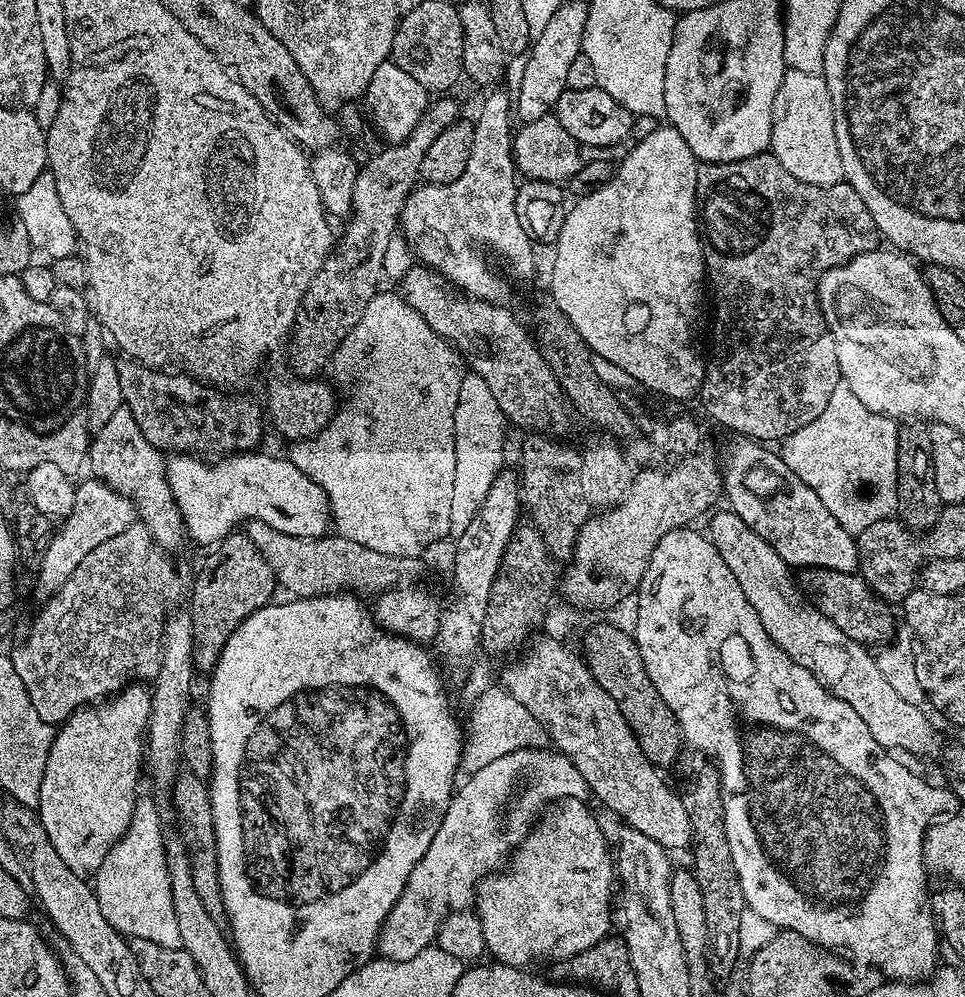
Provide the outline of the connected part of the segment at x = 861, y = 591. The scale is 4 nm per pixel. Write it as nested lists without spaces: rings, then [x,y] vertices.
[[[810,568],[801,571],[798,576],[798,587],[814,605],[842,634],[854,638],[865,646],[883,645],[893,639],[898,628],[898,620],[892,617],[889,601],[880,599],[873,592],[864,577],[856,572],[839,572],[825,568]]]

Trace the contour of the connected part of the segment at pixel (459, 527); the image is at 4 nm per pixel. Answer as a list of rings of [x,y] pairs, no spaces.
[[[467,373],[459,388],[459,404],[453,412],[455,418],[455,472],[453,497],[450,502],[450,530],[449,535],[453,536],[455,532],[464,534],[474,517],[481,509],[482,503],[486,500],[486,495],[490,492],[490,486],[493,485],[494,478],[503,469],[504,464],[504,442],[506,440],[506,427],[504,415],[501,407],[494,399],[494,394],[490,391],[490,386],[482,381],[482,378],[476,373]]]

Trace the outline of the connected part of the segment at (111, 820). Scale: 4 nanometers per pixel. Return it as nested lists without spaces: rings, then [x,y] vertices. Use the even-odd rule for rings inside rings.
[[[129,686],[103,702],[77,710],[69,720],[59,725],[52,737],[40,783],[38,815],[62,862],[80,876],[95,874],[102,862],[106,862],[106,854],[110,854],[130,826],[138,799],[136,787],[140,784],[140,764],[142,768],[146,760],[146,733],[151,714],[151,691],[144,686]]]

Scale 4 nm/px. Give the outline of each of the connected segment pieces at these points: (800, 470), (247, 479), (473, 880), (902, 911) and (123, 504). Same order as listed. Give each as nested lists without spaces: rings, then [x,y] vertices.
[[[841,383],[835,390],[834,394],[830,394],[830,406],[826,406],[826,410],[822,410],[822,414],[818,414],[818,418],[814,418],[814,422],[810,422],[810,426],[802,426],[802,430],[798,430],[793,436],[788,437],[786,446],[779,449],[780,457],[786,462],[786,466],[790,466],[790,470],[794,470],[794,474],[798,474],[798,478],[802,478],[802,482],[806,482],[806,486],[810,486],[810,490],[814,490],[814,494],[818,494],[818,498],[822,498],[822,506],[826,506],[826,510],[830,510],[830,514],[834,514],[834,518],[838,518],[838,522],[844,528],[849,530],[859,530],[870,526],[872,520],[887,520],[890,514],[897,511],[896,506],[896,430],[898,424],[893,417],[881,416],[879,412],[872,412],[862,402],[858,402],[858,398],[854,396],[854,390],[850,390],[848,385]]]
[[[253,450],[251,452],[234,452],[226,456],[213,459],[209,462],[204,458],[197,458],[192,454],[172,454],[167,457],[166,467],[168,470],[168,481],[170,482],[170,490],[174,494],[174,502],[178,504],[178,510],[184,519],[184,531],[189,541],[193,540],[196,544],[208,544],[207,546],[215,546],[220,541],[225,540],[233,530],[239,529],[242,522],[250,520],[261,520],[266,522],[266,526],[270,526],[274,530],[282,530],[282,534],[294,534],[298,538],[316,539],[317,536],[323,536],[330,528],[330,513],[328,510],[328,496],[322,490],[322,486],[318,486],[318,482],[314,482],[310,478],[306,478],[306,474],[302,474],[302,470],[298,470],[298,466],[294,466],[294,462],[290,458],[284,460],[280,456],[267,456],[264,450]]]
[[[551,747],[523,748],[514,754],[494,758],[490,766],[482,766],[482,770],[471,773],[468,781],[462,784],[453,791],[450,806],[438,826],[438,834],[434,834],[430,846],[426,846],[426,854],[422,854],[418,866],[410,870],[410,878],[398,902],[394,902],[390,914],[386,914],[386,922],[380,927],[376,939],[379,955],[384,955],[388,959],[385,961],[393,965],[415,960],[418,954],[429,951],[435,945],[436,931],[445,918],[451,912],[467,909],[475,901],[476,885],[483,877],[497,871],[513,850],[524,843],[545,809],[557,800],[584,800],[590,792],[570,757]]]
[[[685,526],[670,530],[670,534],[666,534],[658,542],[658,546],[654,546],[650,566],[646,566],[646,574],[634,593],[634,635],[642,654],[642,662],[646,662],[646,674],[650,674],[650,682],[654,682],[662,702],[666,702],[666,706],[680,721],[683,739],[687,743],[689,740],[698,751],[709,752],[716,759],[713,761],[720,770],[726,840],[730,842],[730,854],[742,886],[745,905],[750,909],[751,915],[753,912],[766,923],[773,924],[773,929],[797,932],[802,934],[802,938],[820,945],[821,948],[839,950],[853,961],[867,962],[879,969],[889,981],[923,981],[936,971],[936,955],[940,952],[940,944],[942,948],[930,900],[928,904],[929,873],[924,862],[924,833],[930,827],[928,816],[934,815],[936,808],[944,804],[942,792],[946,790],[945,785],[920,784],[919,774],[911,772],[902,761],[895,760],[892,757],[895,755],[889,749],[883,748],[874,738],[874,734],[870,734],[866,722],[862,722],[862,718],[854,714],[854,706],[842,702],[842,698],[838,698],[833,692],[827,692],[818,682],[818,678],[810,674],[810,670],[795,664],[768,637],[766,626],[762,626],[762,618],[754,614],[754,606],[750,606],[746,594],[742,594],[738,578],[734,578],[734,574],[730,574],[730,566],[722,562],[722,554],[718,554],[711,539],[703,531],[695,532],[694,529],[695,527]]]
[[[95,478],[79,481],[74,494],[74,506],[65,520],[59,521],[52,533],[52,541],[46,550],[46,558],[42,558],[42,566],[35,569],[36,592],[40,598],[54,595],[64,585],[66,578],[78,570],[78,565],[90,550],[94,550],[102,542],[122,534],[130,525],[137,523],[136,507],[131,500],[118,494],[108,484]]]

